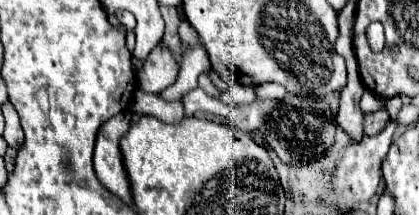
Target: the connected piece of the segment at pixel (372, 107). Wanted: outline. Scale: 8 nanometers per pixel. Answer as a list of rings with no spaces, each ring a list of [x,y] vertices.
[[[367,90],[361,98],[361,110],[363,112],[375,112],[375,110],[381,110],[381,108],[383,108],[383,100]]]

